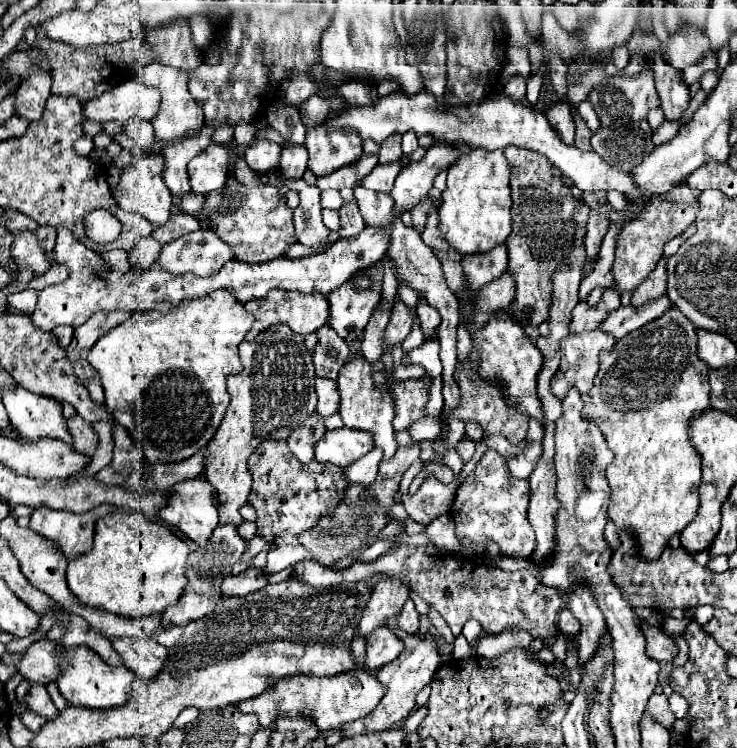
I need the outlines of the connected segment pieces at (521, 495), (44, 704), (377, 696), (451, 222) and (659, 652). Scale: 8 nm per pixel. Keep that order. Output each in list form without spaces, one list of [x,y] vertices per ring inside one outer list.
[[[488,450],[478,462],[476,470],[466,476],[466,480],[458,486],[454,502],[452,502],[452,520],[456,528],[456,536],[466,536],[472,542],[486,546],[486,540],[494,540],[501,552],[513,558],[528,558],[536,546],[532,538],[532,526],[526,518],[530,502],[530,484],[528,480],[514,478],[504,458]]]
[[[32,684],[32,690],[24,696],[24,702],[28,704],[28,708],[40,716],[44,716],[46,720],[54,720],[60,712],[56,710],[54,702],[50,700],[48,692],[44,686],[40,684]]]
[[[356,670],[356,674],[338,674],[336,678],[320,678],[320,676],[288,676],[276,682],[276,686],[248,702],[240,702],[238,708],[248,714],[256,714],[260,726],[272,726],[274,718],[280,714],[304,714],[308,716],[320,732],[336,730],[342,724],[360,720],[368,716],[378,702],[384,698],[386,688],[366,670]]]
[[[472,149],[448,168],[448,186],[440,206],[440,232],[462,256],[488,252],[512,232],[508,178],[510,166],[500,150]]]
[[[642,624],[642,632],[646,636],[646,654],[648,644],[648,656],[658,662],[672,662],[672,658],[678,654],[678,646],[670,636],[666,636],[660,628],[652,628]]]

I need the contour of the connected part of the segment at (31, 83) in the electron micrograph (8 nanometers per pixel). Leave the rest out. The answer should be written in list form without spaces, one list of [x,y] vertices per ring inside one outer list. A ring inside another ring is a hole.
[[[32,66],[32,74],[28,80],[24,80],[16,94],[16,114],[26,118],[28,122],[34,122],[42,116],[44,102],[50,96],[50,74],[40,70],[38,66]]]

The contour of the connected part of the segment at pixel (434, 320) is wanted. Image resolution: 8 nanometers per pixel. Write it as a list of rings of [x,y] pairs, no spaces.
[[[420,298],[418,306],[416,306],[416,314],[418,314],[420,322],[422,322],[422,330],[424,330],[426,336],[432,334],[432,330],[438,328],[438,324],[440,324],[440,316],[438,316],[436,308],[432,308],[424,298]]]

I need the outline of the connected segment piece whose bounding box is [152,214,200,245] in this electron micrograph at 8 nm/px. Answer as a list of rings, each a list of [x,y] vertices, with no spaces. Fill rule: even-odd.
[[[172,214],[170,220],[164,224],[164,226],[158,226],[154,228],[152,232],[152,238],[156,238],[161,245],[168,244],[192,230],[198,230],[200,228],[200,222],[190,216],[190,214]]]

